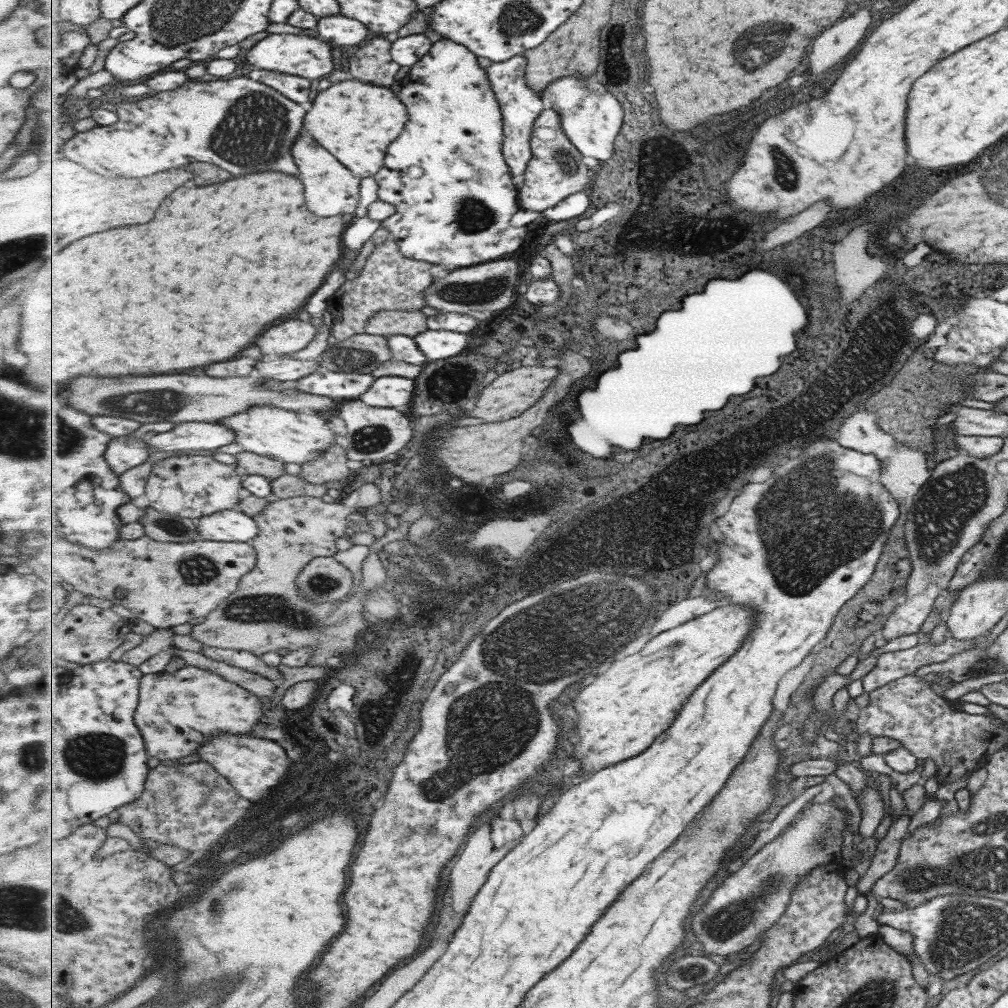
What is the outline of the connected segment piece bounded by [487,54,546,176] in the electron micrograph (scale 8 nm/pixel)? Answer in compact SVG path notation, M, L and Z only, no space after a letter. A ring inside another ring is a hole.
M517 55L505 62L492 62L488 68L488 77L496 91L504 115L504 156L513 176L525 176L529 162L533 160L533 131L537 118L546 109L544 99L535 89L529 86L526 79L528 58Z

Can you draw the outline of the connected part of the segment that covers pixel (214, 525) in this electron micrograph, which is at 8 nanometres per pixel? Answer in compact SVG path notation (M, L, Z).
M239 508L201 517L197 523L198 532L203 540L251 542L260 533L256 519Z

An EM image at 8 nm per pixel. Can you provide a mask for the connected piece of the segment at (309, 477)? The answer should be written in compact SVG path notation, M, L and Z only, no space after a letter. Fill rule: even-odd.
M333 443L315 460L303 463L303 472L300 476L307 482L317 485L333 480L344 483L355 480L356 473L349 470L348 459L346 449L337 443Z

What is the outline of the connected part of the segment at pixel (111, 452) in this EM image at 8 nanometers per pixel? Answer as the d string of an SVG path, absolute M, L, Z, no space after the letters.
M119 437L113 440L108 446L107 459L109 466L112 466L113 472L117 474L123 474L143 464L149 454L151 454L152 448L146 444L143 439L125 439L125 437Z

